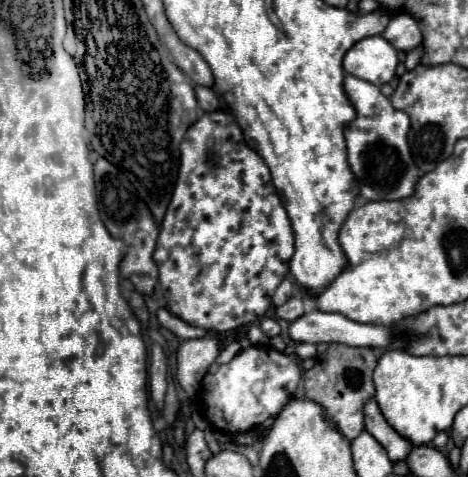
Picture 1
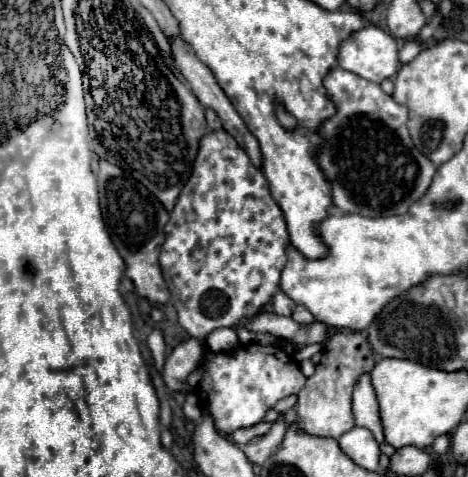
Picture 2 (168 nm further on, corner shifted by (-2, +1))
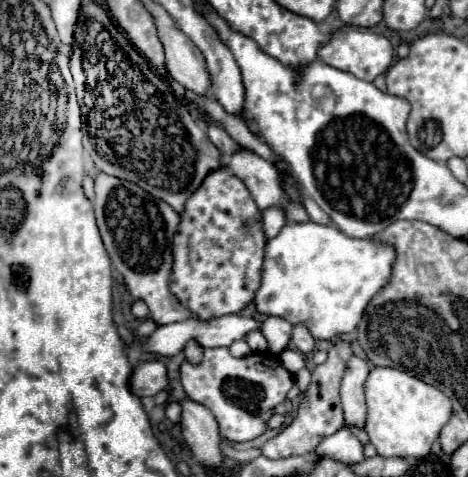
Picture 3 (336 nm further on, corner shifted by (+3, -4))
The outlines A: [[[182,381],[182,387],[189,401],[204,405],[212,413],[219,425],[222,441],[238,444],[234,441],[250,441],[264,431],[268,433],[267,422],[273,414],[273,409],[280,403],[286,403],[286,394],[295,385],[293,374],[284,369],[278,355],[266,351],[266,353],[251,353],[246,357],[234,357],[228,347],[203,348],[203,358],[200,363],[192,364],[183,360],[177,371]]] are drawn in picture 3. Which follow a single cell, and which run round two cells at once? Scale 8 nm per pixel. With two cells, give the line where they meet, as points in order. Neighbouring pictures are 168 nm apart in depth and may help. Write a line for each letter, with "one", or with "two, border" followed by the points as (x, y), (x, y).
A: one

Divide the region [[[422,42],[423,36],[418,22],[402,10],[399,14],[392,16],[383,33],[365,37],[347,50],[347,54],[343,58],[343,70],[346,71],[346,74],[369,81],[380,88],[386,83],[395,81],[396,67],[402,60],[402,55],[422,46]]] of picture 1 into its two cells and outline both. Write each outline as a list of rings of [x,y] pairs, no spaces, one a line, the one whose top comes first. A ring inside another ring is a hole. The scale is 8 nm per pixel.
[[[403,10],[392,16],[387,28],[380,34],[401,55],[417,49],[423,42],[418,22]]]
[[[373,35],[357,41],[343,58],[346,74],[382,87],[396,79],[396,67],[402,55],[382,35]]]

